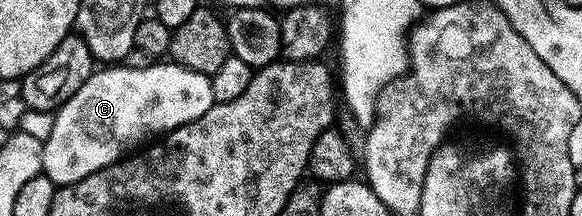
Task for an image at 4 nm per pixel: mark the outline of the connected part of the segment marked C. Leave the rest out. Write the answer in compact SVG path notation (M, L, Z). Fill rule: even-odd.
M158 60L144 68L114 64L109 68L95 69L76 96L69 98L54 114L51 135L42 143L42 173L54 181L55 187L84 180L84 176L92 176L92 172L119 161L131 148L141 147L155 136L165 136L171 130L204 116L214 104L210 78L183 66L175 66L170 60Z

